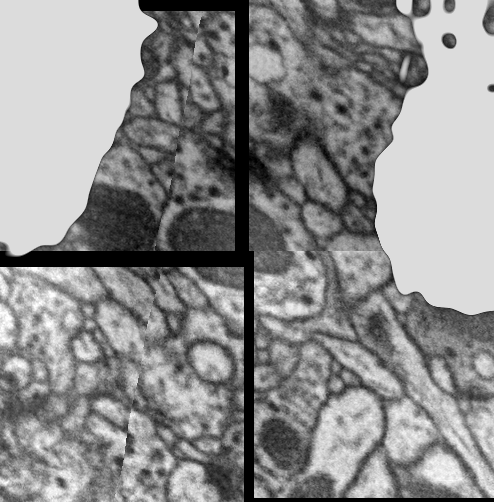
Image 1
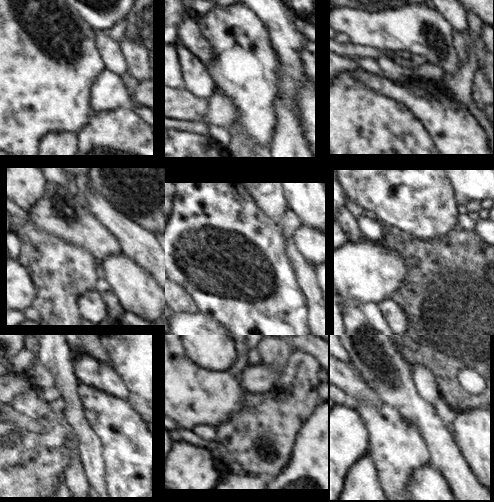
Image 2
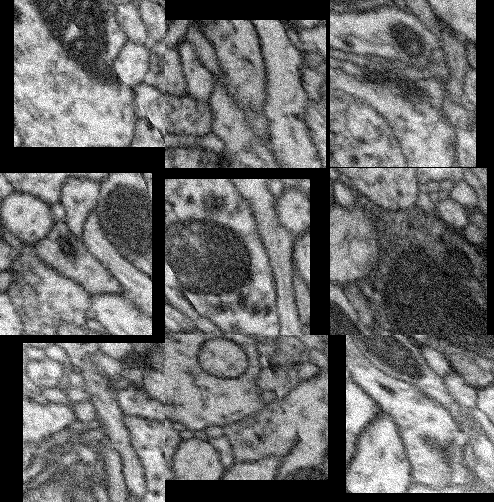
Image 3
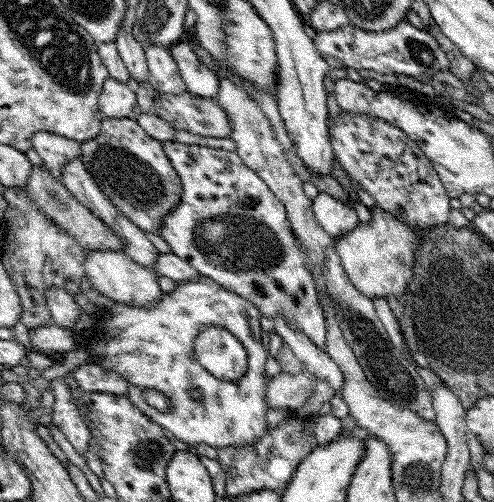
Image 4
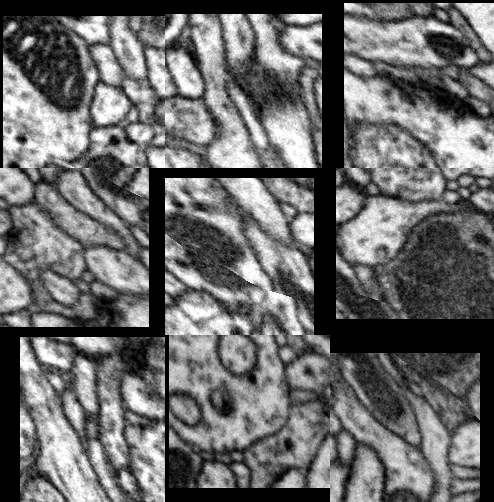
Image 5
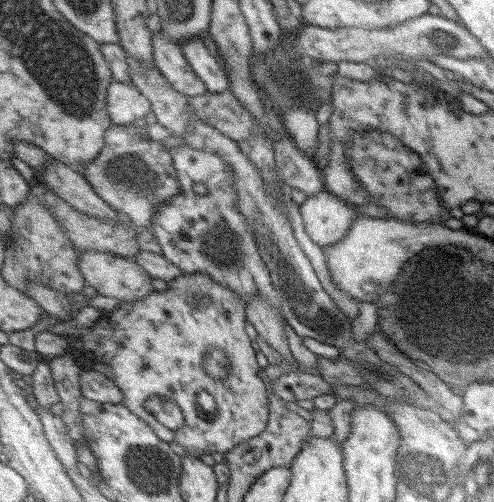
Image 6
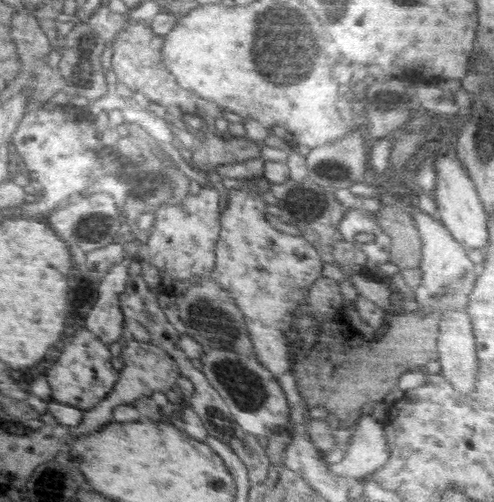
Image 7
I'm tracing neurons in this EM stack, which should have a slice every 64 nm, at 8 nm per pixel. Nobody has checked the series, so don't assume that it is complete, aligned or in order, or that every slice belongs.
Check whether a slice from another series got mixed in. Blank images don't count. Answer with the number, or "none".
7

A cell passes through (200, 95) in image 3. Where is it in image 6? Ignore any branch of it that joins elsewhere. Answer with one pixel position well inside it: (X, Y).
(202, 64)

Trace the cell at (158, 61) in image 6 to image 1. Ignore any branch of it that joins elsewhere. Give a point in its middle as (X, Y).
(167, 95)

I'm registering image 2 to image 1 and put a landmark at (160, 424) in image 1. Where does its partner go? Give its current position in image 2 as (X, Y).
(147, 415)

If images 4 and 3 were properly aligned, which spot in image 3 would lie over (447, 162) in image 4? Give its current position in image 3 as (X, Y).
(413, 147)

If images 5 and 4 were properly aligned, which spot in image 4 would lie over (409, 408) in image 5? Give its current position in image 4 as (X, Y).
(421, 384)

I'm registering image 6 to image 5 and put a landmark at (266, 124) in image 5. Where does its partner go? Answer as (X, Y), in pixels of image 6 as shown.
(283, 114)

